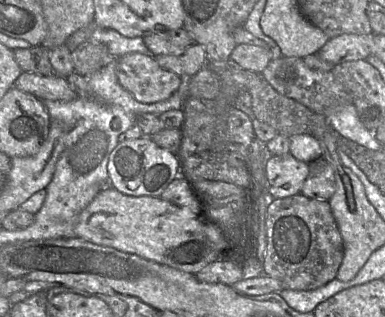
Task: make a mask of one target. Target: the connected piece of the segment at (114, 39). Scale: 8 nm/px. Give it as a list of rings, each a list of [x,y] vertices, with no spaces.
[[[95,27],[88,41],[104,44],[111,57],[116,59],[128,53],[141,53],[146,56],[155,56],[145,46],[143,37],[128,38],[113,29]]]

